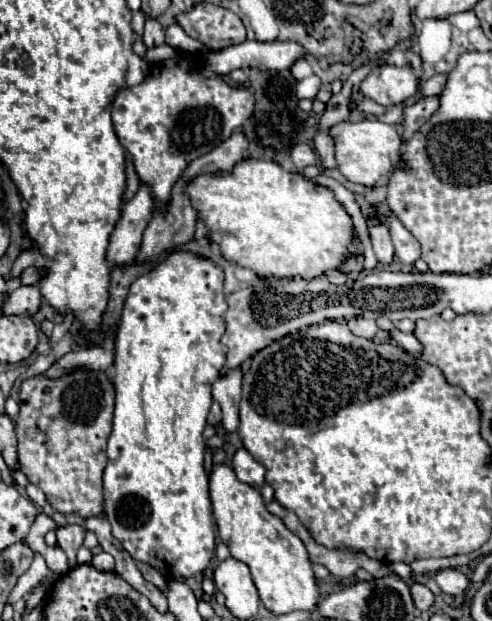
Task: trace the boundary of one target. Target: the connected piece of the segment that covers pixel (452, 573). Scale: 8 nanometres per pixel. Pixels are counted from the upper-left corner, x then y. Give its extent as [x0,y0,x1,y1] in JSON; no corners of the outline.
[436,569,468,595]

